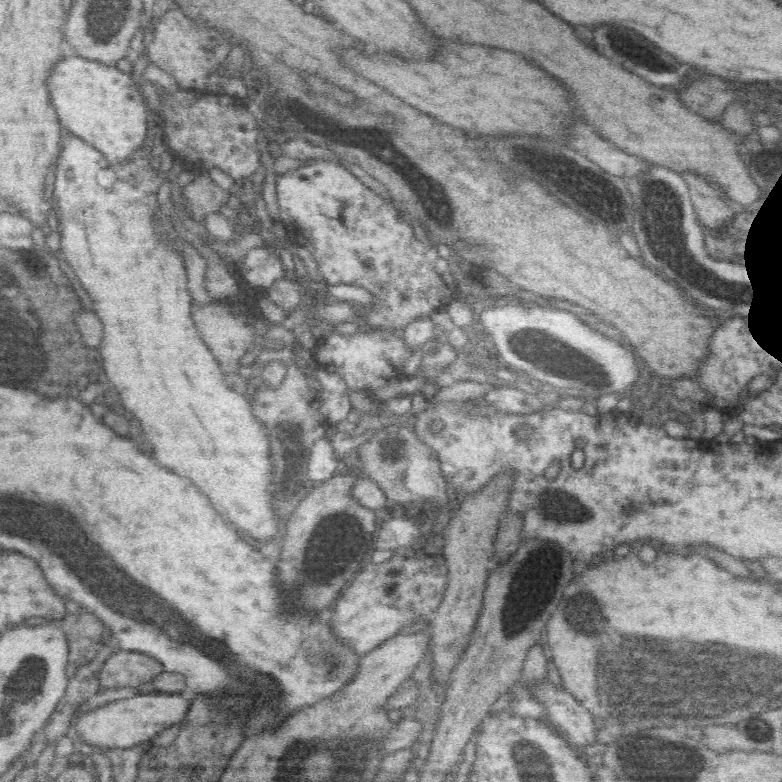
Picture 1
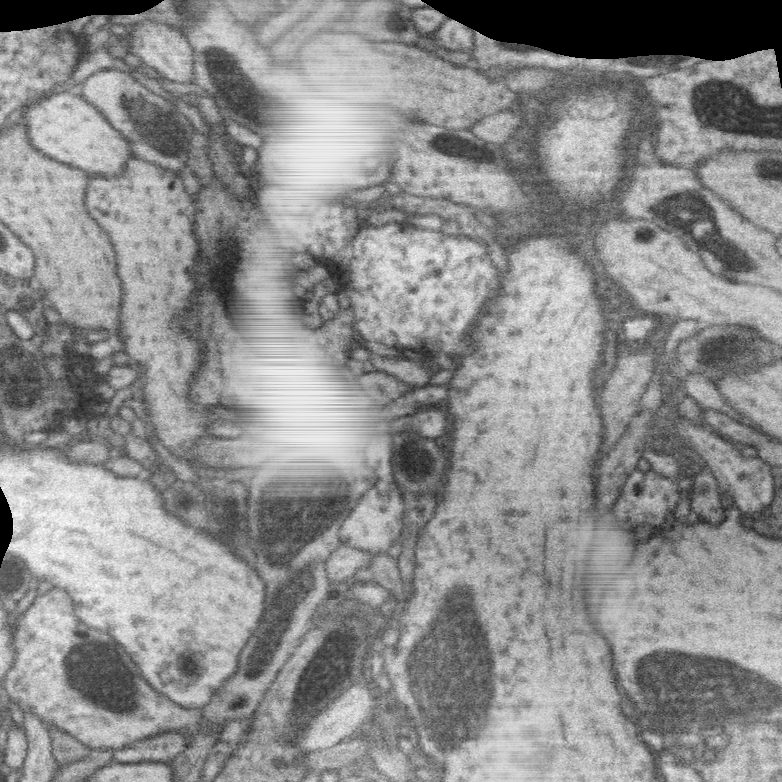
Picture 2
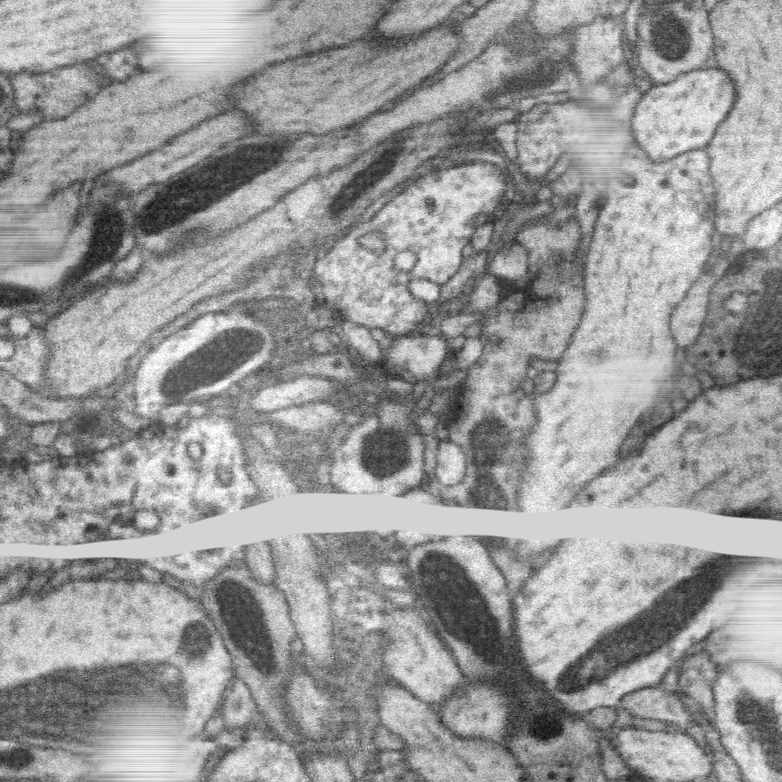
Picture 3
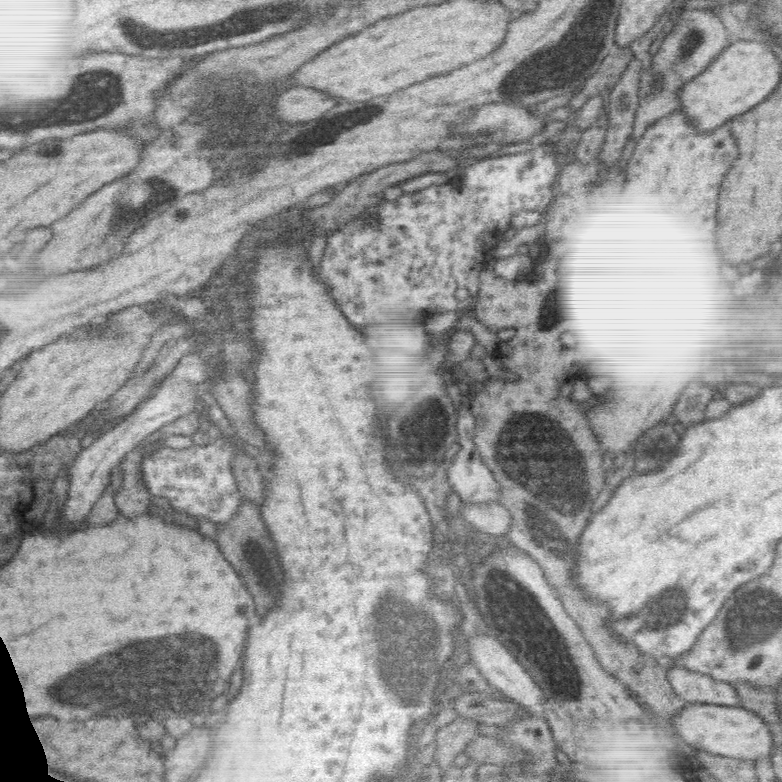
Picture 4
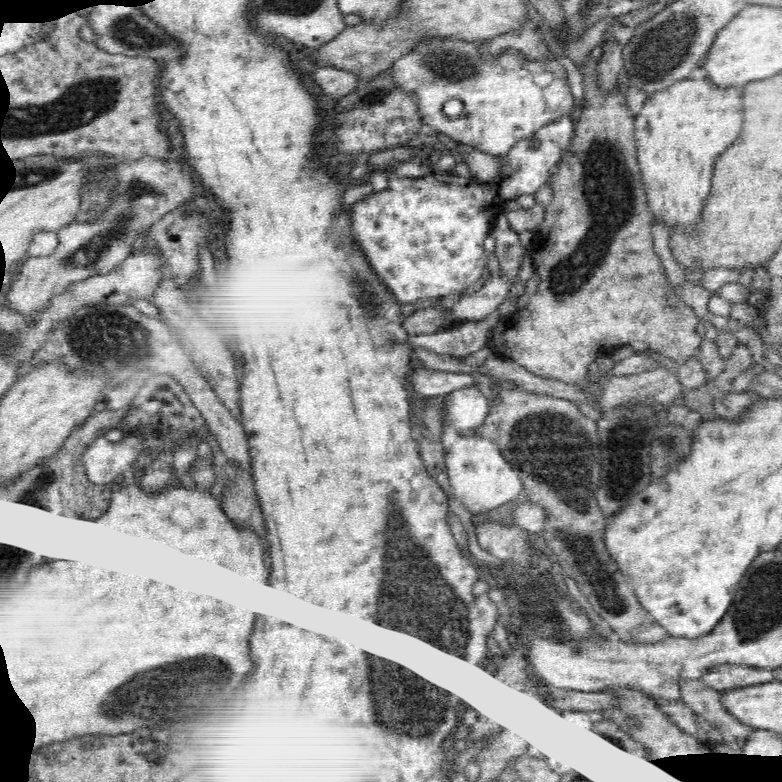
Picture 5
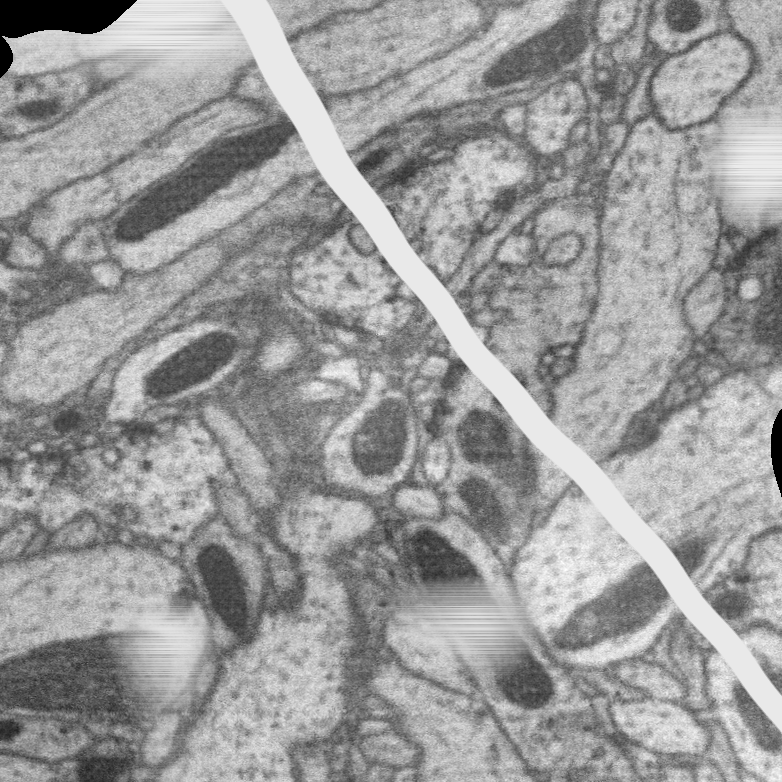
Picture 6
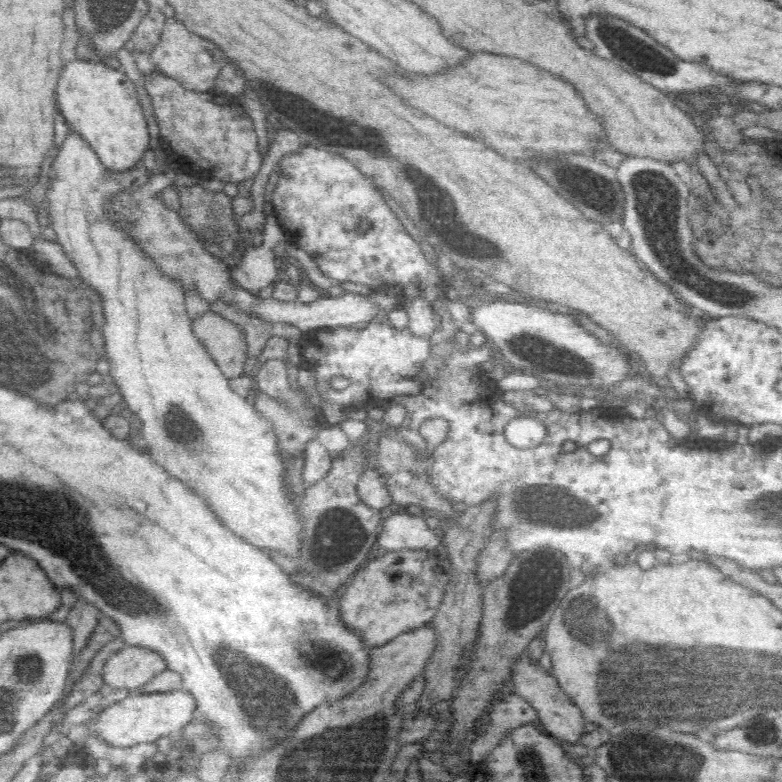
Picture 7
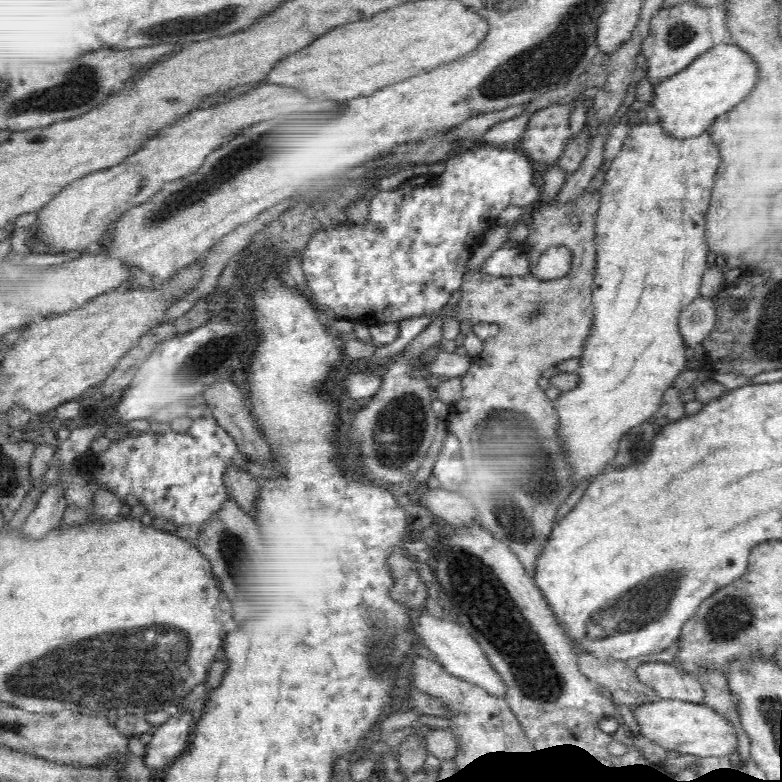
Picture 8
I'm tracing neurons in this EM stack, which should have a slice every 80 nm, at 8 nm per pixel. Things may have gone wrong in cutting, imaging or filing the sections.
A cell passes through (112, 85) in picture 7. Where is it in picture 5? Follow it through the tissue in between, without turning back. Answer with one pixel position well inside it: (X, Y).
(763, 40)

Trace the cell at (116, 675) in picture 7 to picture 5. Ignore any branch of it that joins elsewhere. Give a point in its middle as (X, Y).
(724, 679)

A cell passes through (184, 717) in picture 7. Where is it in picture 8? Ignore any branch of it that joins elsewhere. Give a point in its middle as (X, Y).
(693, 729)

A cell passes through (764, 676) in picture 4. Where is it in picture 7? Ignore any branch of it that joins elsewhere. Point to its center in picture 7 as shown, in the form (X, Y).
(15, 588)

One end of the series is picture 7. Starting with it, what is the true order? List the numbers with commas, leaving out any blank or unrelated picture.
7, 1, 3, 6, 8, 4, 2, 5

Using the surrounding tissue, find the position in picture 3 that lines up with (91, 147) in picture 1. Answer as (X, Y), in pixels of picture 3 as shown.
(683, 156)

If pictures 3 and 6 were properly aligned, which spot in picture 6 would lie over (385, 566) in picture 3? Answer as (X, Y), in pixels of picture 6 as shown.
(371, 532)

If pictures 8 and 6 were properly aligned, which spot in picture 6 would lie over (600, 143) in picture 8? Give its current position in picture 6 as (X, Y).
(605, 127)

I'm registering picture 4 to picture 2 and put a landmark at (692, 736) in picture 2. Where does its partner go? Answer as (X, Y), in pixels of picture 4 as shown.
(168, 719)

